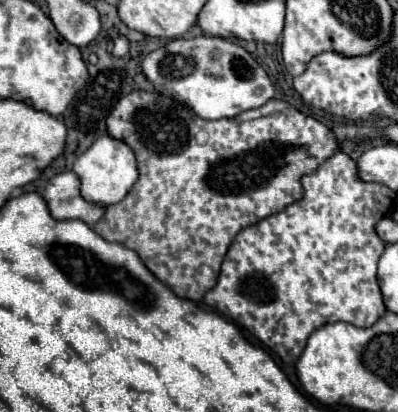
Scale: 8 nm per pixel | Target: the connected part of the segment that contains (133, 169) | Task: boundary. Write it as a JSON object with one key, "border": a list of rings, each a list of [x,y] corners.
{"border":[[[108,134],[98,138],[82,156],[78,156],[78,160],[74,162],[74,172],[82,182],[82,196],[88,202],[96,202],[102,206],[120,202],[138,180],[138,164],[132,148],[126,142],[116,140]]]}

